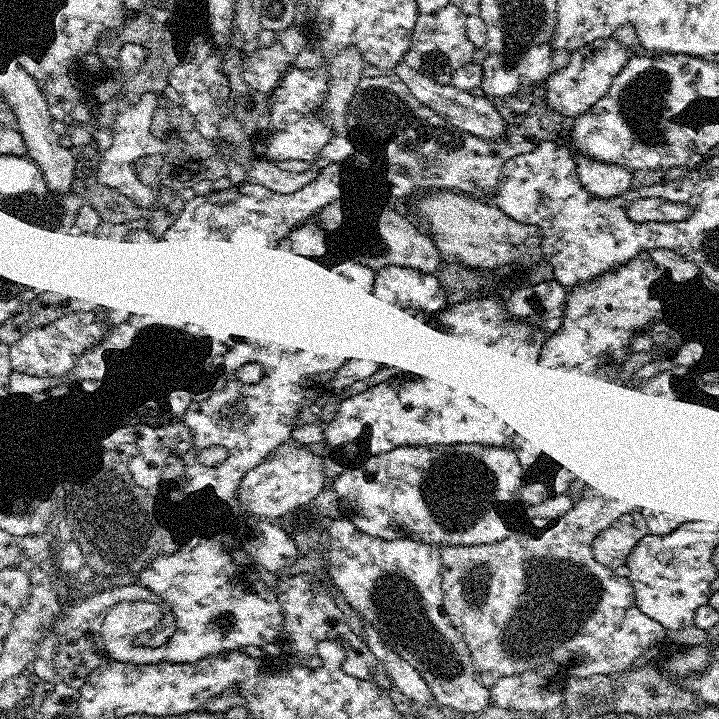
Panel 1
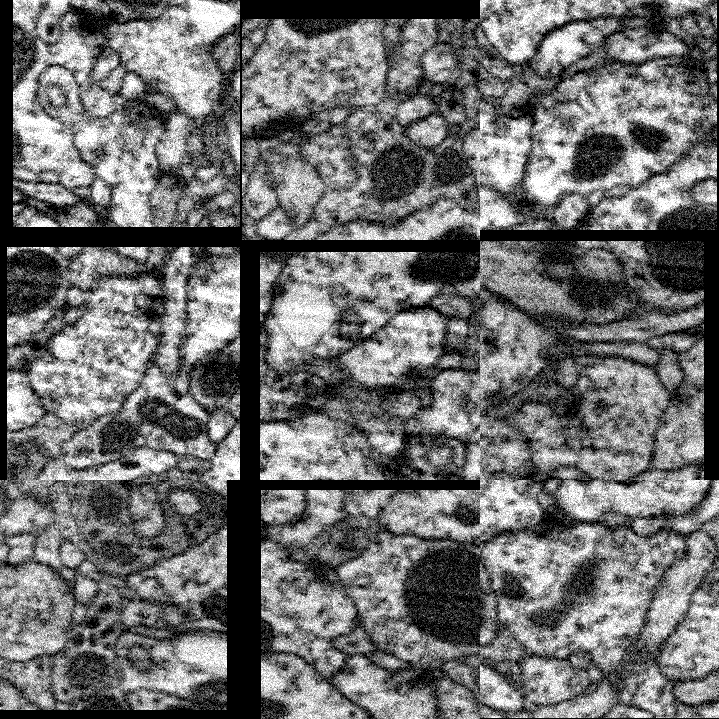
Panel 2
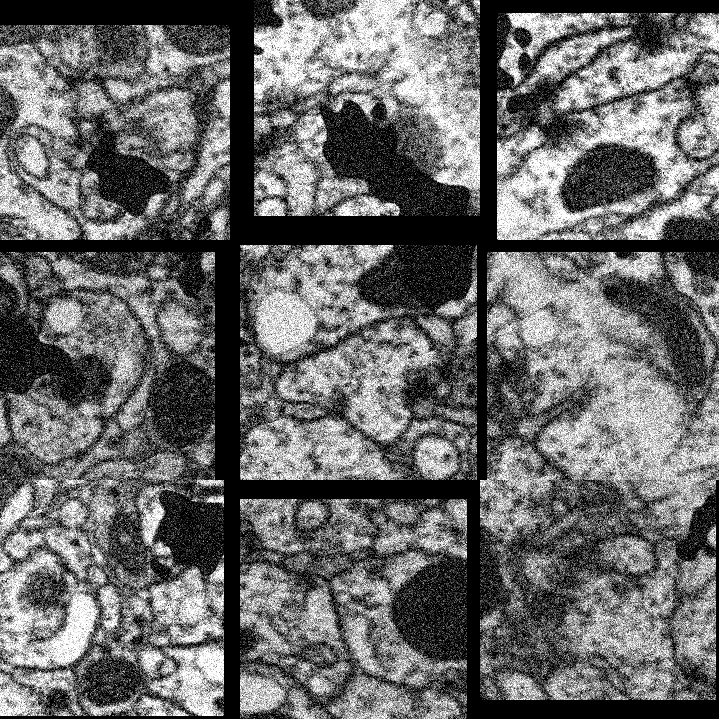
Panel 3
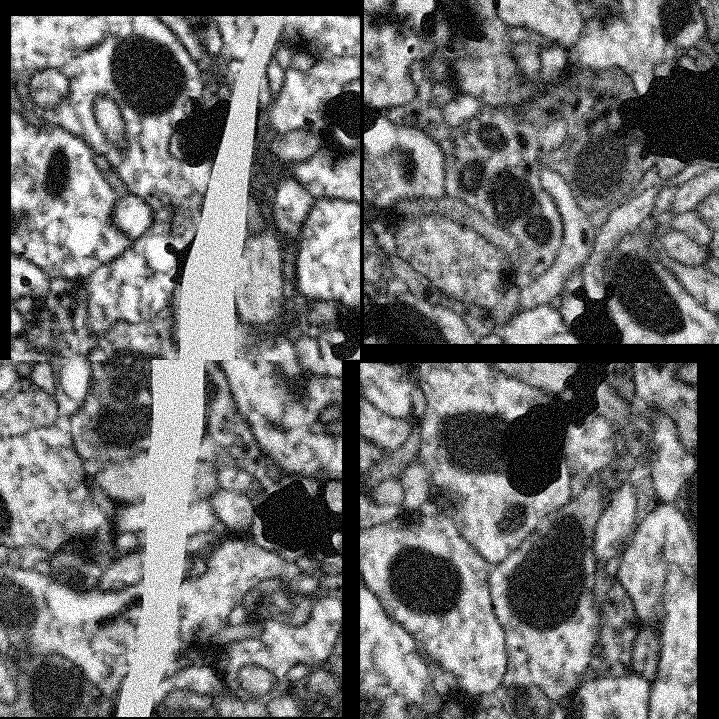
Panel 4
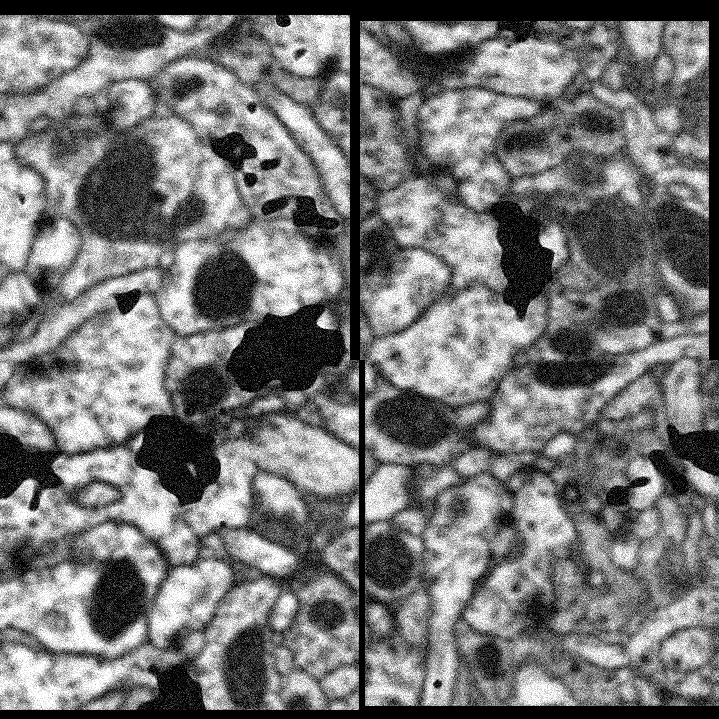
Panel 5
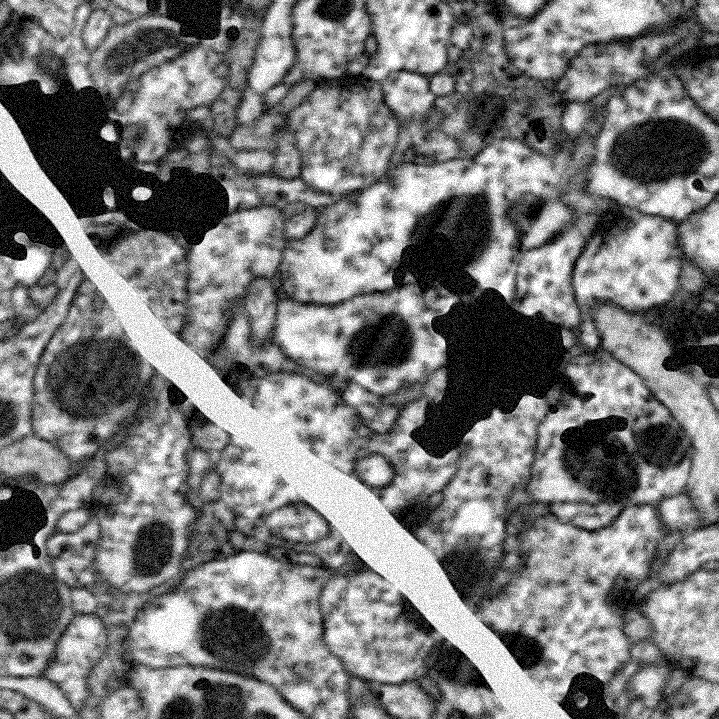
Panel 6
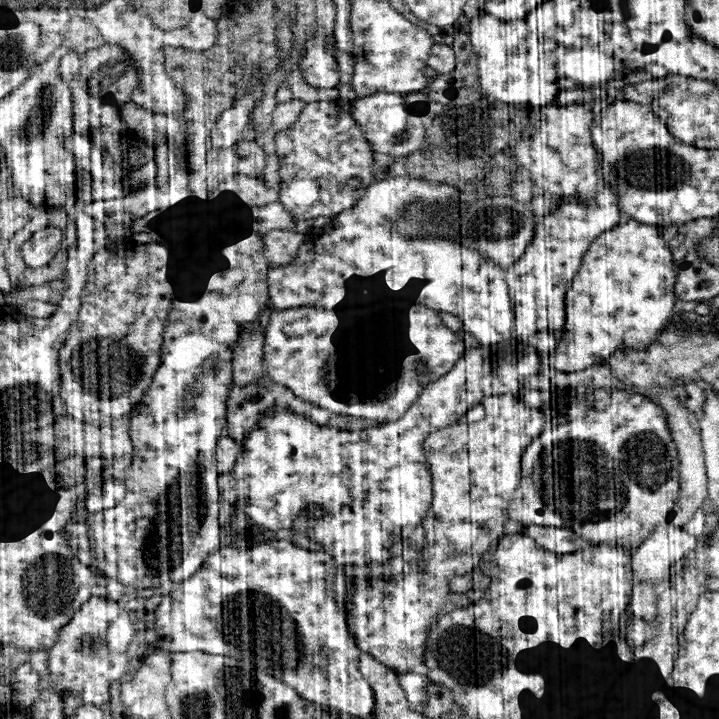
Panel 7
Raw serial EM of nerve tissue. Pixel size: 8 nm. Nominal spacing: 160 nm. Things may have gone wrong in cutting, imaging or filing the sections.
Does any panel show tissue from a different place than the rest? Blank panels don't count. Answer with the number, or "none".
none

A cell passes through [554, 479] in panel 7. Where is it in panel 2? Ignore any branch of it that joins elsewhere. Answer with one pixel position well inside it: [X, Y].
[605, 426]

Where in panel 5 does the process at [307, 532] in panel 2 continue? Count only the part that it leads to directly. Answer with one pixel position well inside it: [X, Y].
[394, 289]

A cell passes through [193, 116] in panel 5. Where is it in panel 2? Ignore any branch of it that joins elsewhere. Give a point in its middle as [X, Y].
[427, 601]

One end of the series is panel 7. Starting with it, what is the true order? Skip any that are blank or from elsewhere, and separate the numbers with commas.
7, 6, 3, 2, 4, 1, 5

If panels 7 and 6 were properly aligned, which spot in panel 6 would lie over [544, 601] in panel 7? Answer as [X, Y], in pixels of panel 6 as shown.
[562, 584]

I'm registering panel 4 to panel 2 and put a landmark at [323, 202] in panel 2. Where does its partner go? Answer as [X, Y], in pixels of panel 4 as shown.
[212, 452]

